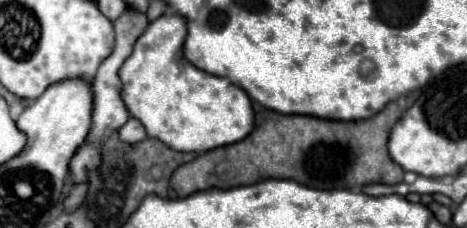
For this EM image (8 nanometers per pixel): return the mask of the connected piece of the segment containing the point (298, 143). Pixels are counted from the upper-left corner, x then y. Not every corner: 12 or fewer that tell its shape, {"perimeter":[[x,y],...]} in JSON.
{"perimeter":[[257,114],[241,142],[179,166],[185,198],[291,178],[309,188],[399,184],[401,118]]}

